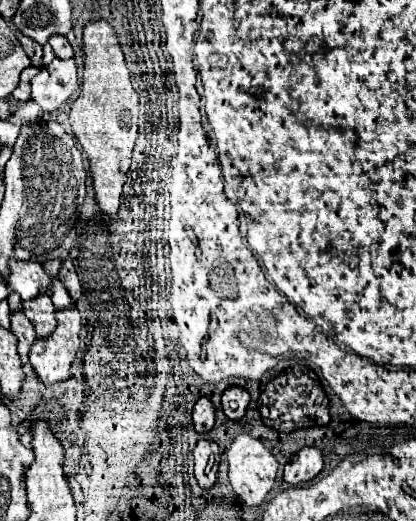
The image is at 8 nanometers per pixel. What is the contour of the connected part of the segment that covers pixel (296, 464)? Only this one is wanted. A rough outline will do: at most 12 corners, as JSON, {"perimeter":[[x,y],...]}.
{"perimeter":[[302,448],[286,466],[292,486],[316,478],[324,468],[318,448]]}

